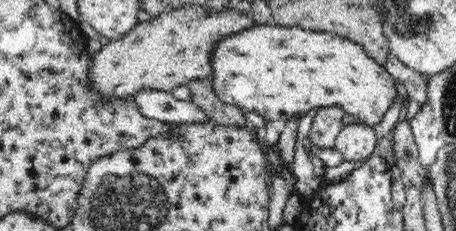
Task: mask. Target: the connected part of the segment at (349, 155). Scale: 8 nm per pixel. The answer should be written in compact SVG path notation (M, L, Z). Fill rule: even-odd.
M362 122L344 126L336 138L335 148L346 161L364 162L377 154L379 137L375 130Z

